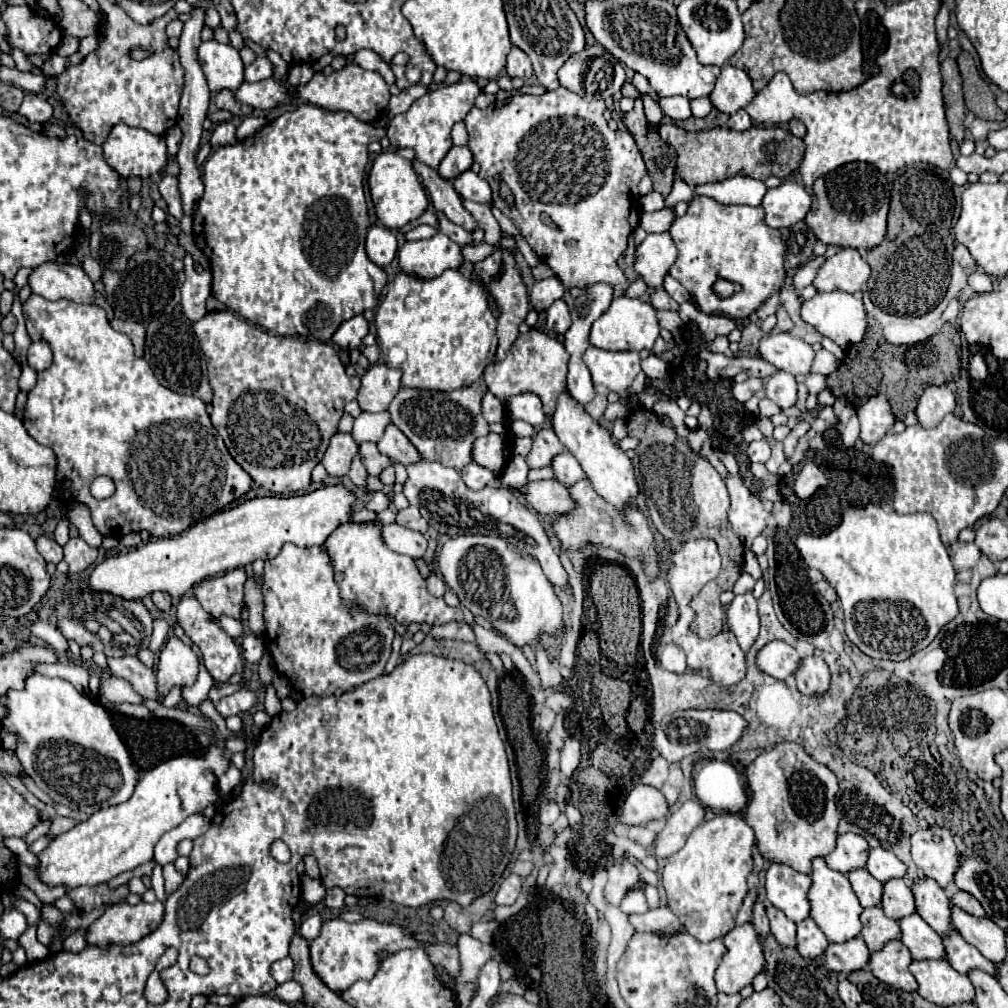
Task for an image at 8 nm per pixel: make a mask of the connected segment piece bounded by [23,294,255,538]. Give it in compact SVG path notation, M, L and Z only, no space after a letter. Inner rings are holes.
M31 294L29 300L23 304L23 316L25 316L25 324L27 324L27 334L29 338L35 342L35 340L45 340L49 346L51 346L51 352L53 352L53 364L51 368L47 368L45 372L39 372L37 374L37 384L35 388L29 392L29 400L27 400L27 406L25 406L25 428L27 432L39 442L39 444L45 444L45 446L51 446L57 454L57 460L59 460L59 466L57 466L57 478L59 482L65 482L65 480L71 480L71 498L75 502L83 502L89 506L91 510L91 516L93 516L93 524L95 528L103 534L103 536L115 536L115 538L123 538L125 534L133 532L133 530L147 530L151 536L155 538L165 538L165 536L173 536L173 534L179 534L183 530L187 530L191 524L197 524L209 516L213 516L215 512L223 510L225 506L229 506L233 500L241 498L243 494L247 494L251 488L255 488L255 482L253 478L233 460L233 456L227 452L225 444L223 444L223 438L219 436L219 432L215 430L215 426L211 424L209 420L209 414L207 414L207 406L201 398L197 396L185 396L185 394L177 394L169 388L165 388L163 384L157 382L151 366L145 362L145 358L137 358L133 354L133 344L129 340L127 334L123 332L117 332L111 328L109 320L107 320L107 312L97 306L97 304L77 304L73 300L67 300L67 298L61 298L61 300L45 300L43 296L37 296L37 294ZM97 476L109 476L113 478L117 490L111 498L105 498L105 500L97 500L91 496L89 492L89 486L91 482L97 478ZM133 482L139 482L139 496L133 488Z

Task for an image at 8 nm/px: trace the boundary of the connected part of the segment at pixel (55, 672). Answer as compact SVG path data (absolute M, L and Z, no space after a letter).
M37 664L33 668L35 672L43 674L43 676L57 676L57 678L63 678L67 682L71 682L79 692L87 694L89 692L89 672L87 668L83 666L77 666L77 664Z

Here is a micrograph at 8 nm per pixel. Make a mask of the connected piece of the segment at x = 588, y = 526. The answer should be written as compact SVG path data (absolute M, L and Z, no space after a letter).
M581 480L577 482L575 486L569 488L571 490L571 496L577 500L577 508L571 510L571 514L565 514L561 520L557 520L553 524L553 530L557 534L557 538L561 540L561 544L569 550L579 550L583 548L585 542L591 542L591 544L601 544L601 546L609 546L609 548L615 548L619 550L621 554L625 556L637 556L637 558L647 558L649 564L645 564L645 572L647 576L655 578L661 574L659 570L659 564L661 564L661 556L655 548L655 542L653 542L653 534L649 530L649 522L645 518L645 514L639 510L639 508L633 508L629 510L629 522L631 526L625 526L625 518L621 512L617 512L609 502L605 502L603 498L599 498L593 490L593 486L587 482L587 480Z

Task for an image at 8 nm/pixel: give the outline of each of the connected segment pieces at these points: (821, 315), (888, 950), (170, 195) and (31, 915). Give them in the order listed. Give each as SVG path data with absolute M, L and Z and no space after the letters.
M841 290L827 292L827 294L817 292L811 300L803 302L803 308L801 308L803 320L809 322L811 326L815 326L823 336L829 336L841 348L855 344L855 342L861 342L865 328L867 328L865 314L867 312L865 312L863 300L857 294L849 294L849 292L841 292Z
M891 940L891 942L887 942L887 946L883 950L871 954L867 968L881 982L885 982L893 988L905 990L905 992L913 992L913 990L917 990L917 980L909 972L911 962L913 962L913 958L911 958L909 948L899 940Z
M165 174L163 180L159 182L159 192L165 198L168 213L180 220L184 216L184 211L179 198L179 190L177 190L177 178L171 174Z
M15 898L15 906L25 914L29 926L37 926L39 924L39 920L41 920L39 918L39 908L33 902L29 902L25 898Z

